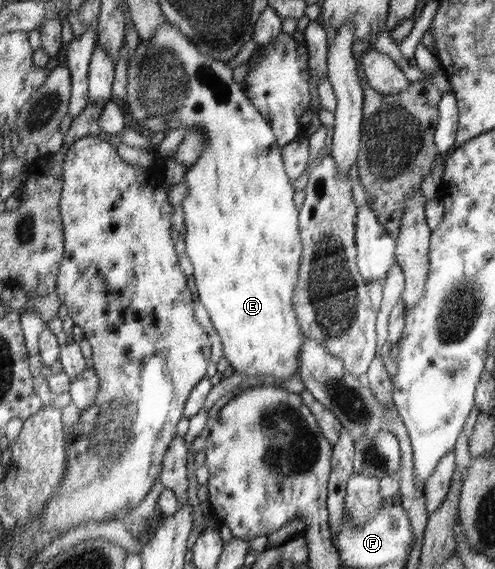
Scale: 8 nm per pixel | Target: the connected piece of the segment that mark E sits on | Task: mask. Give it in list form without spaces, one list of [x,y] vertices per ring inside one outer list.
[[[167,19],[163,23],[159,23],[159,27],[157,27],[153,37],[149,37],[147,41],[139,41],[139,46],[133,50],[133,54],[131,54],[131,57],[128,56],[128,59],[127,102],[125,104],[133,122],[145,124],[149,130],[153,130],[154,134],[157,132],[169,133],[176,128],[185,128],[186,131],[197,128],[205,136],[205,149],[203,149],[197,161],[188,166],[183,179],[185,180],[185,186],[187,186],[187,193],[185,198],[183,198],[182,204],[185,215],[184,244],[186,244],[183,251],[186,251],[194,266],[192,275],[195,278],[199,301],[203,303],[203,306],[209,312],[215,331],[221,337],[223,356],[227,358],[230,366],[232,366],[233,373],[241,371],[241,373],[245,373],[245,378],[247,379],[250,376],[263,376],[264,384],[281,386],[281,381],[285,381],[291,378],[293,374],[299,372],[299,353],[302,352],[306,337],[303,334],[303,330],[301,330],[301,326],[299,326],[294,304],[291,304],[293,289],[295,289],[297,275],[299,275],[299,265],[301,265],[301,253],[303,253],[303,242],[301,242],[300,230],[299,226],[297,226],[299,210],[297,210],[297,206],[293,202],[295,188],[293,188],[289,176],[285,174],[283,160],[281,160],[281,148],[275,142],[273,130],[266,118],[263,118],[262,113],[257,110],[257,107],[251,104],[251,100],[245,94],[243,86],[233,80],[233,70],[229,68],[227,61],[215,60],[212,56],[200,52],[200,48],[187,35],[183,35],[177,25],[169,23]]]

